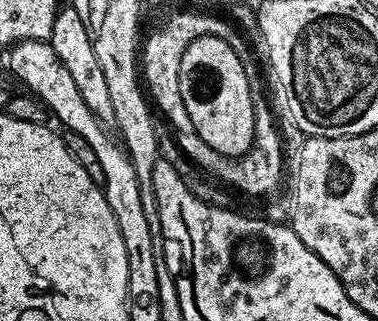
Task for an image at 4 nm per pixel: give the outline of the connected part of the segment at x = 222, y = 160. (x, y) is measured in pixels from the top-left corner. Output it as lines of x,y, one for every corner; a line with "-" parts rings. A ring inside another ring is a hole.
273,114
269,117
268,131
260,131
260,115
254,115
254,133
254,141
245,155
218,153
218,149
210,149
210,145
206,145
206,141
202,141
202,137
198,137
191,129
181,130
178,142
185,157
192,160
205,175
215,179
217,183
233,192
241,191
244,195
268,195
279,185
280,174
284,171
284,151
280,148
277,116

